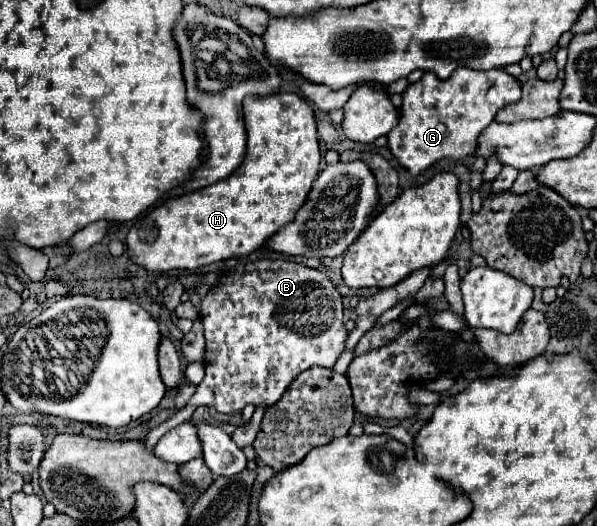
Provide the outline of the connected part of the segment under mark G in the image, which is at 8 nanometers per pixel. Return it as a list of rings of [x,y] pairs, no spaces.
[[[457,68],[447,80],[439,80],[433,72],[425,72],[421,80],[409,84],[403,92],[403,108],[399,124],[389,132],[389,148],[393,156],[413,174],[421,174],[437,160],[471,160],[477,138],[495,114],[521,98],[521,84],[503,68],[469,70]]]

